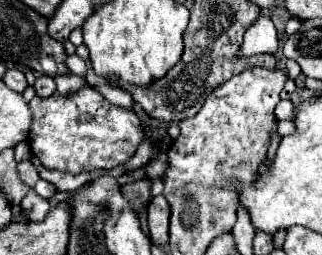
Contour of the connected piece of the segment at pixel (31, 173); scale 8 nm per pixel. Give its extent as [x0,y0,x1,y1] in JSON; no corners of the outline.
[18,161,40,185]

